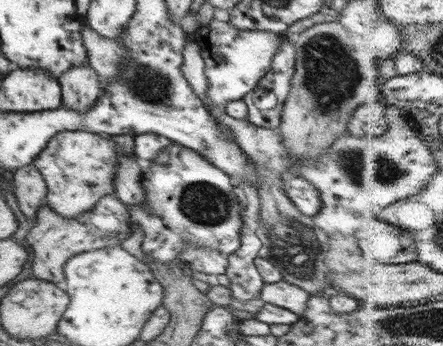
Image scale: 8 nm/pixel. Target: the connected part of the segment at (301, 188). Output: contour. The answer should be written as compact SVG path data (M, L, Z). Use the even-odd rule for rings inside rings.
M283 178L281 189L286 197L296 205L300 213L314 217L322 210L318 191L304 178Z

